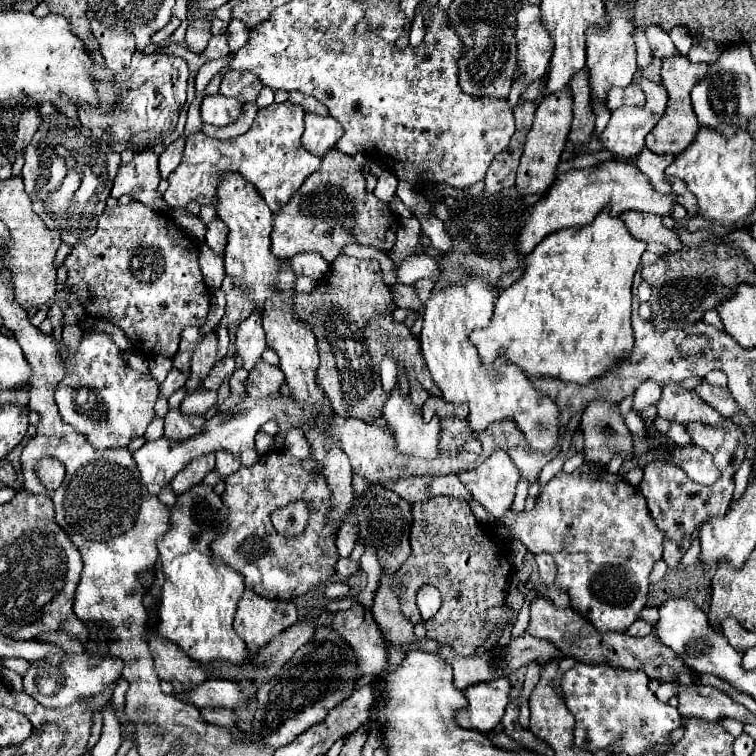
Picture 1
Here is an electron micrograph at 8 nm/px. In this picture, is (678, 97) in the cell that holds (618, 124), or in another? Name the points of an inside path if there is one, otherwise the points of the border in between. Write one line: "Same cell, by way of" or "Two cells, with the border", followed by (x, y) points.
Two cells, with the border (646, 148), (648, 134), (661, 120), (661, 117), (664, 117), (667, 108), (669, 96), (666, 87), (663, 85)

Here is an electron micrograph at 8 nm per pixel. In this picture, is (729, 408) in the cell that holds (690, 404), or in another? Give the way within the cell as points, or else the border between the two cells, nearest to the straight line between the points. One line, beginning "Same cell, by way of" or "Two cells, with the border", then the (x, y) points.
Two cells, with the border (692, 390), (697, 397), (700, 397), (707, 405), (711, 405), (724, 418)

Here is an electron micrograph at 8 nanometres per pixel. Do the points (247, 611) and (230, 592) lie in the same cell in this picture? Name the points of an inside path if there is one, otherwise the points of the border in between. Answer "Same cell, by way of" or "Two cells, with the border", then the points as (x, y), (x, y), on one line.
Two cells, with the border (246, 589), (239, 601), (233, 627), (237, 635), (246, 643), (247, 649), (251, 653)

